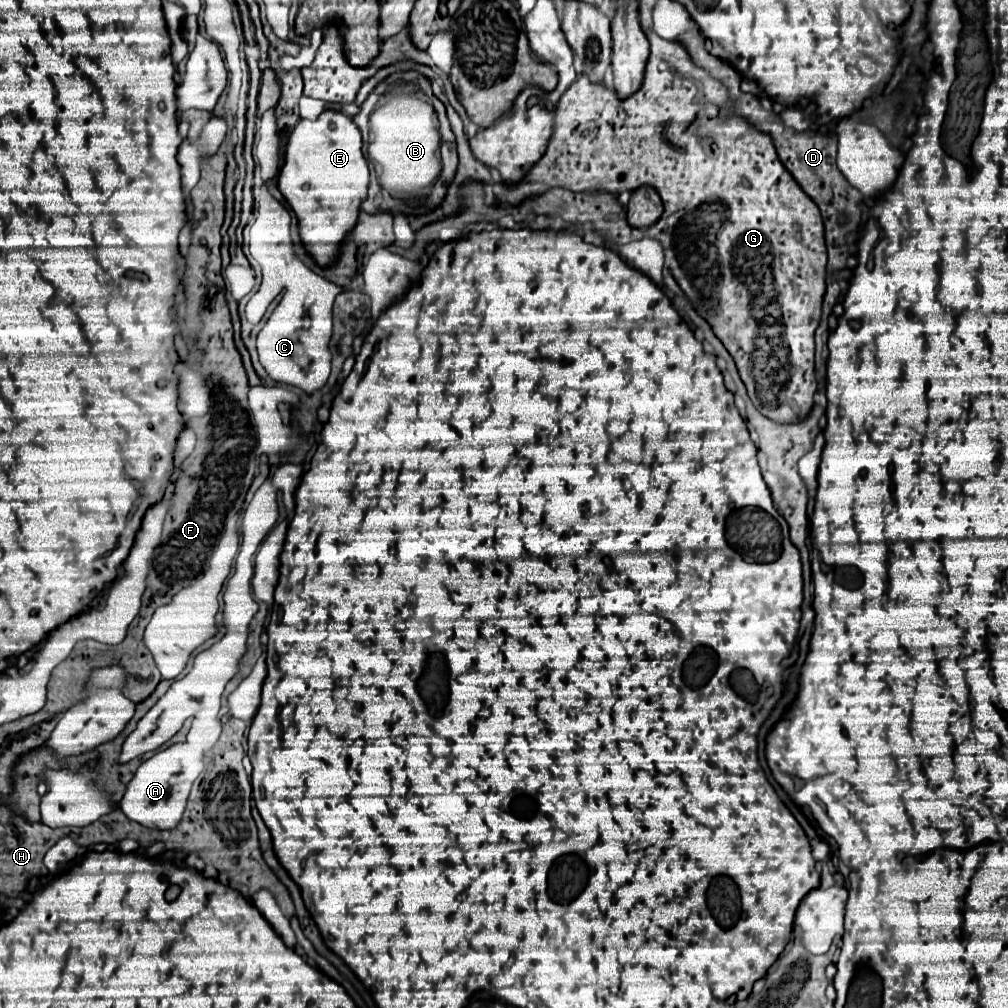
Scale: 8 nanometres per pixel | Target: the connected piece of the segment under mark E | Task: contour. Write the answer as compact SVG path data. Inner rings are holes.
M324 110L316 120L302 118L298 126L294 126L286 142L284 162L278 174L278 190L282 192L282 196L298 216L300 236L306 250L314 256L314 260L320 266L332 264L338 254L340 242L356 224L360 202L366 198L366 190L368 190L368 164L362 154L362 136L358 126L352 122L352 118L336 110Z

